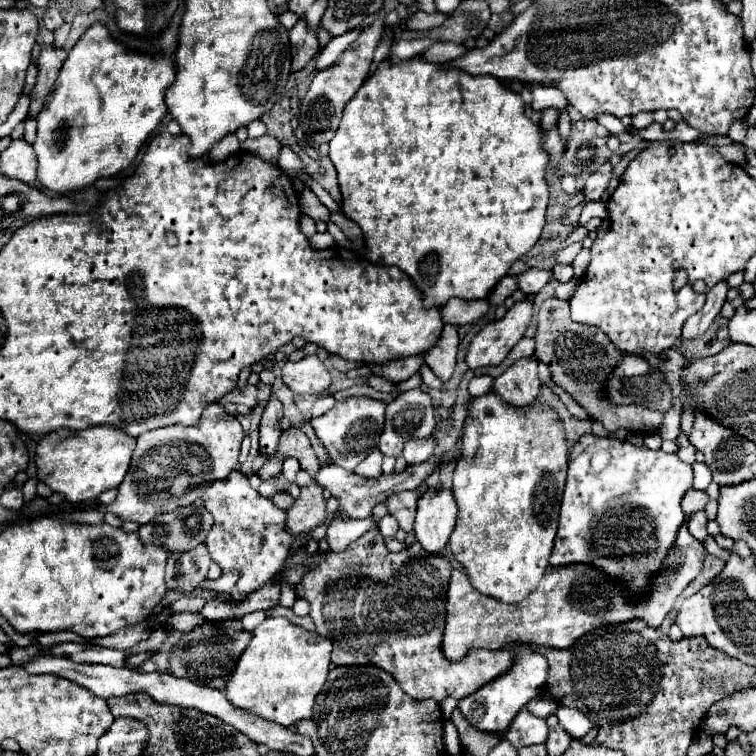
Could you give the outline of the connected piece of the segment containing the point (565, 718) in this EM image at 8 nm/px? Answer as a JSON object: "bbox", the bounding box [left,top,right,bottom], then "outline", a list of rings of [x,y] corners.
{"bbox":[558,706,592,738],"outline":[[[560,706],[558,708],[558,720],[560,720],[560,726],[572,736],[572,738],[582,738],[590,732],[592,724],[590,720],[576,708],[566,708],[566,706]]]}

